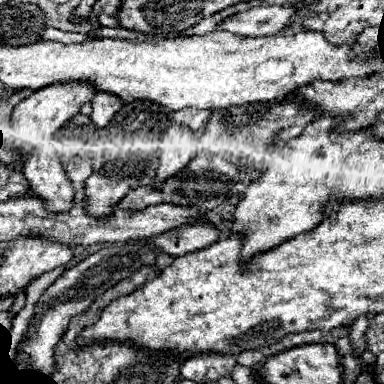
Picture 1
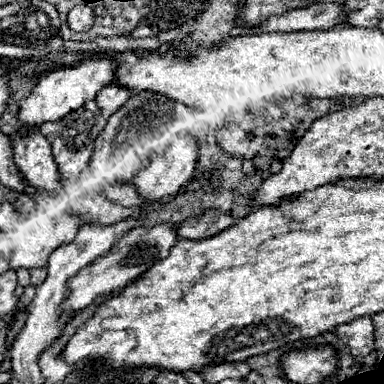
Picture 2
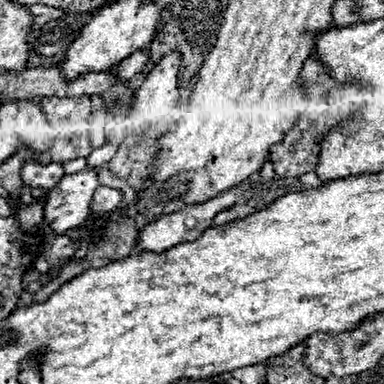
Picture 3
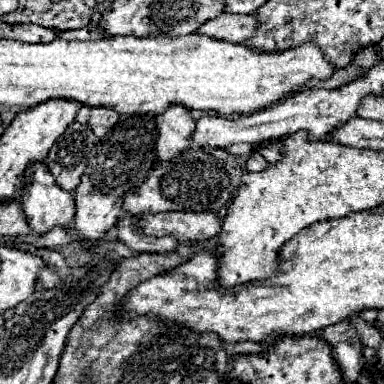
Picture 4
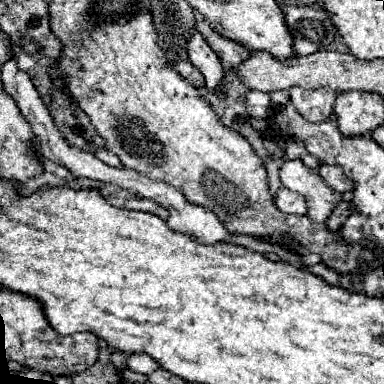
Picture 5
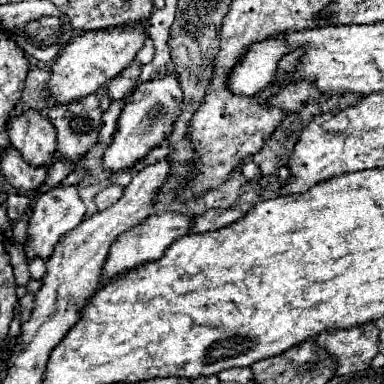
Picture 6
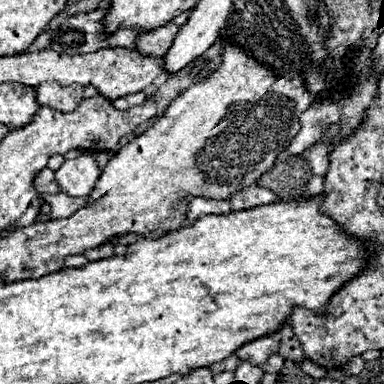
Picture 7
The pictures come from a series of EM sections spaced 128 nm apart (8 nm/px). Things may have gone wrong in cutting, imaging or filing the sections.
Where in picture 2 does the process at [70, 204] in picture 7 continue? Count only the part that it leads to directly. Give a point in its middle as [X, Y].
[122, 195]

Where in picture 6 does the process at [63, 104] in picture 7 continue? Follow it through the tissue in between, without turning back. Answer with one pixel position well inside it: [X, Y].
[78, 125]

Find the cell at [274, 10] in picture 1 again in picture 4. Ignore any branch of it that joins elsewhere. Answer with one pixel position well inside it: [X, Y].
[232, 29]

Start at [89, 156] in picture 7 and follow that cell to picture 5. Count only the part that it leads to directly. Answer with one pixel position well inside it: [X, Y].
[320, 198]

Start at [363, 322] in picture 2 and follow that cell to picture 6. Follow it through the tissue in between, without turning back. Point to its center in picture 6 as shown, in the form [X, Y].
[354, 348]

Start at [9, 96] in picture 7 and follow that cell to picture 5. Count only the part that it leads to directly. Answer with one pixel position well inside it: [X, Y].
[359, 113]

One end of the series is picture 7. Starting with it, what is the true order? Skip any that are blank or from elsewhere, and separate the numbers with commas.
7, 5, 3, 6, 2, 1, 4

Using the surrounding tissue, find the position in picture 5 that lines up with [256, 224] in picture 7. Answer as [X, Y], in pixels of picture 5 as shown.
[136, 229]

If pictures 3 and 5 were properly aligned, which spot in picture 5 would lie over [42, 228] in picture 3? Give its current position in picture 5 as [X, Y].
[346, 228]

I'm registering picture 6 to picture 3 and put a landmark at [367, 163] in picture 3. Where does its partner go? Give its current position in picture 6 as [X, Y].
[362, 163]

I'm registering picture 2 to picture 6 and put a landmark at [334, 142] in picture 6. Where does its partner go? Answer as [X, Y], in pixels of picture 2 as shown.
[339, 140]

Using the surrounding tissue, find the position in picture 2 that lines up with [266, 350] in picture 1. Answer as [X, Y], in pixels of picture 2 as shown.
[267, 347]

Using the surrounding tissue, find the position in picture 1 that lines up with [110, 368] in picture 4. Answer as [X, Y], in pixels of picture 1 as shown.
[114, 369]

